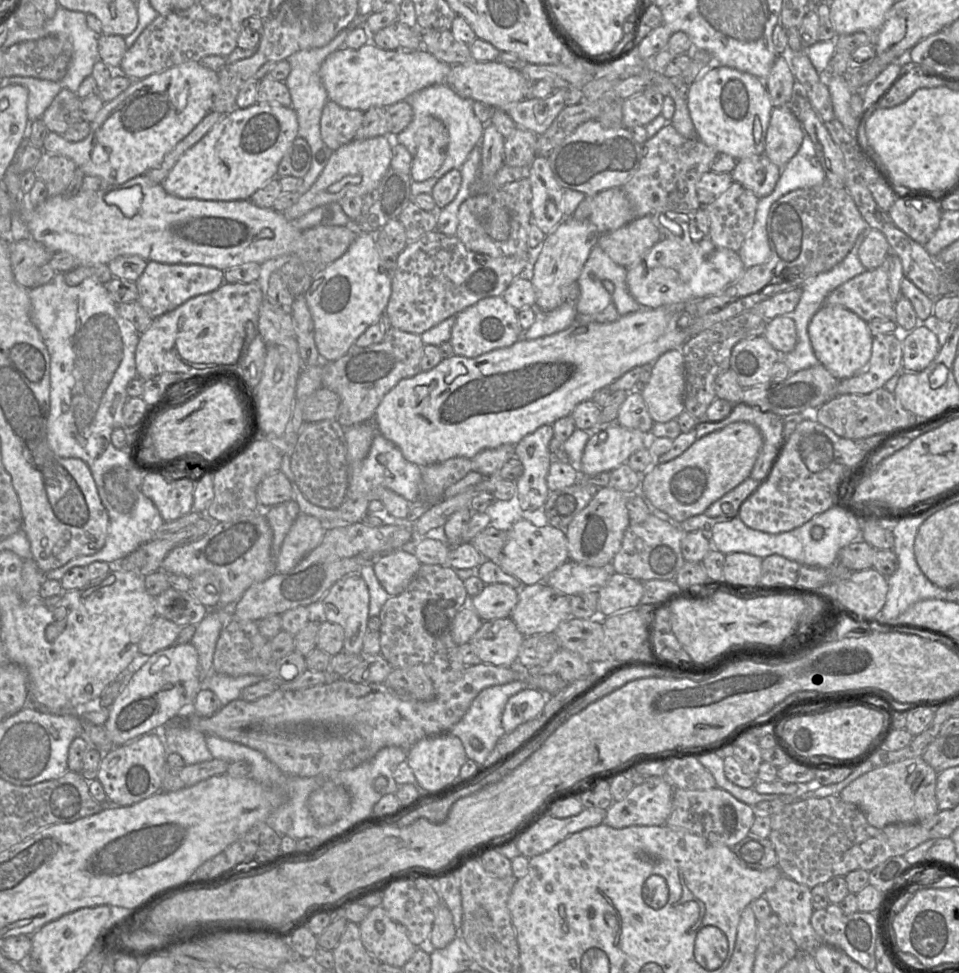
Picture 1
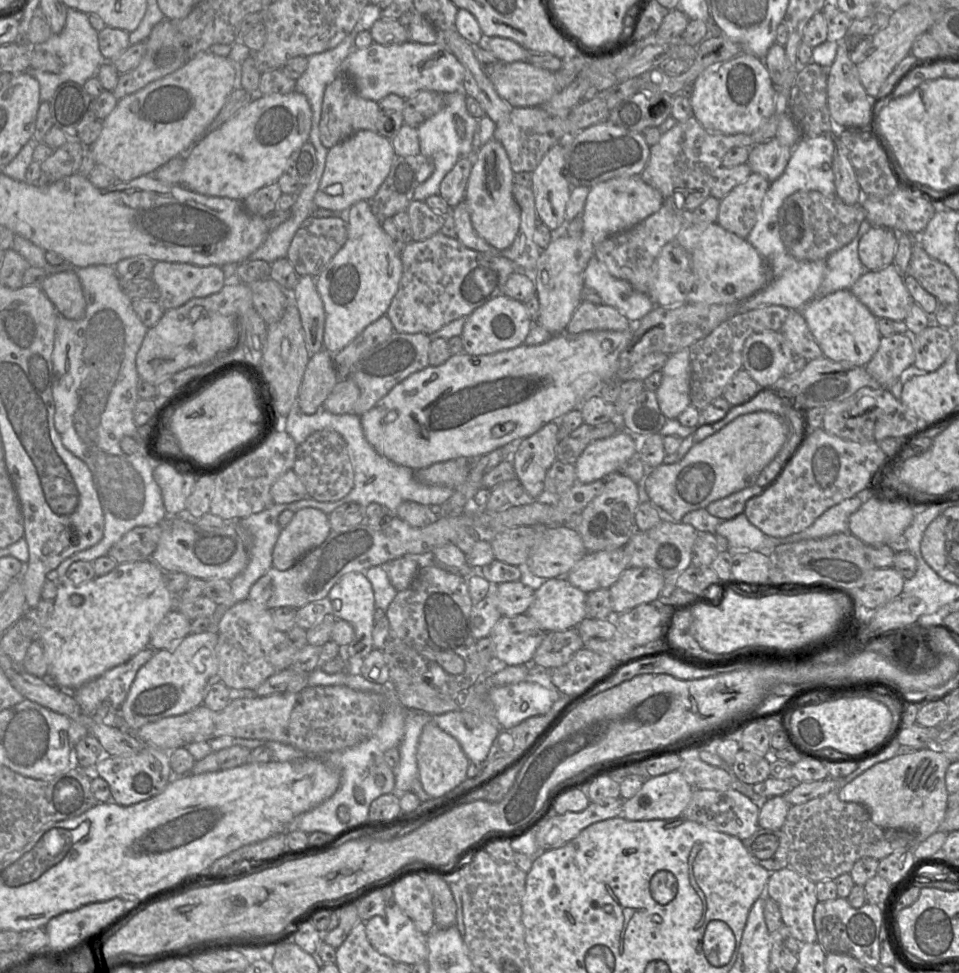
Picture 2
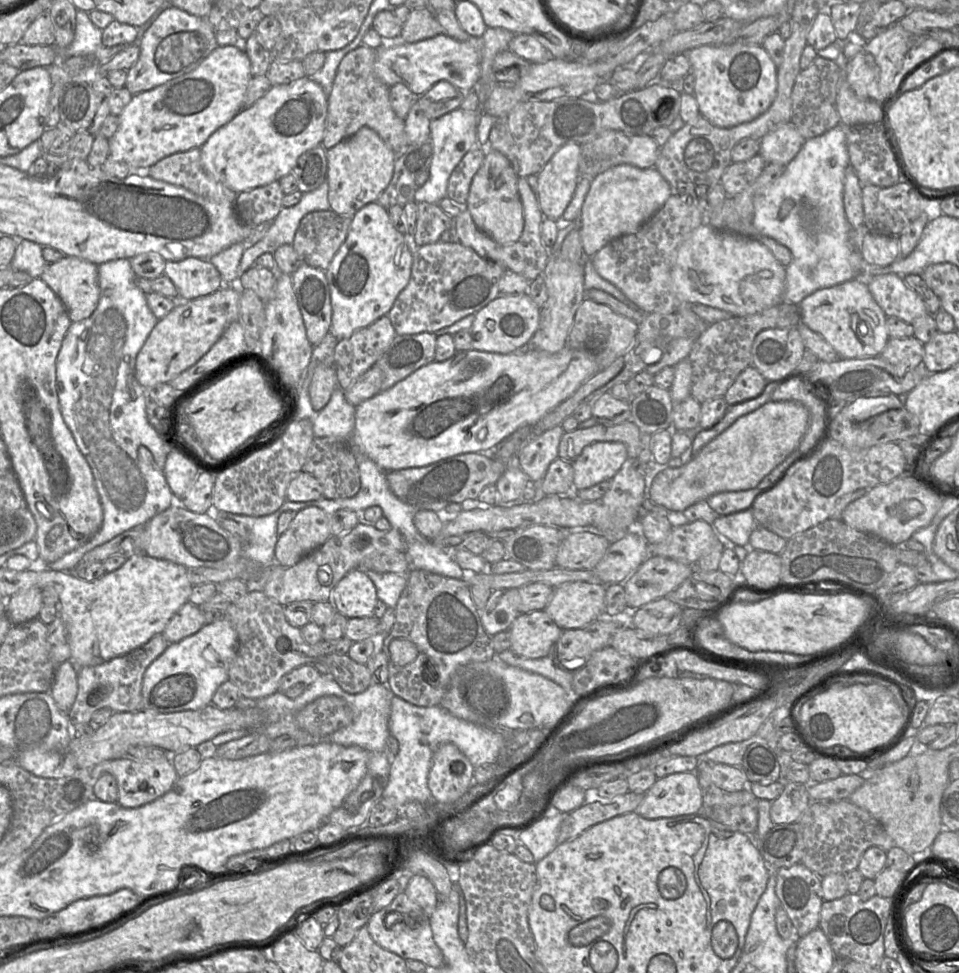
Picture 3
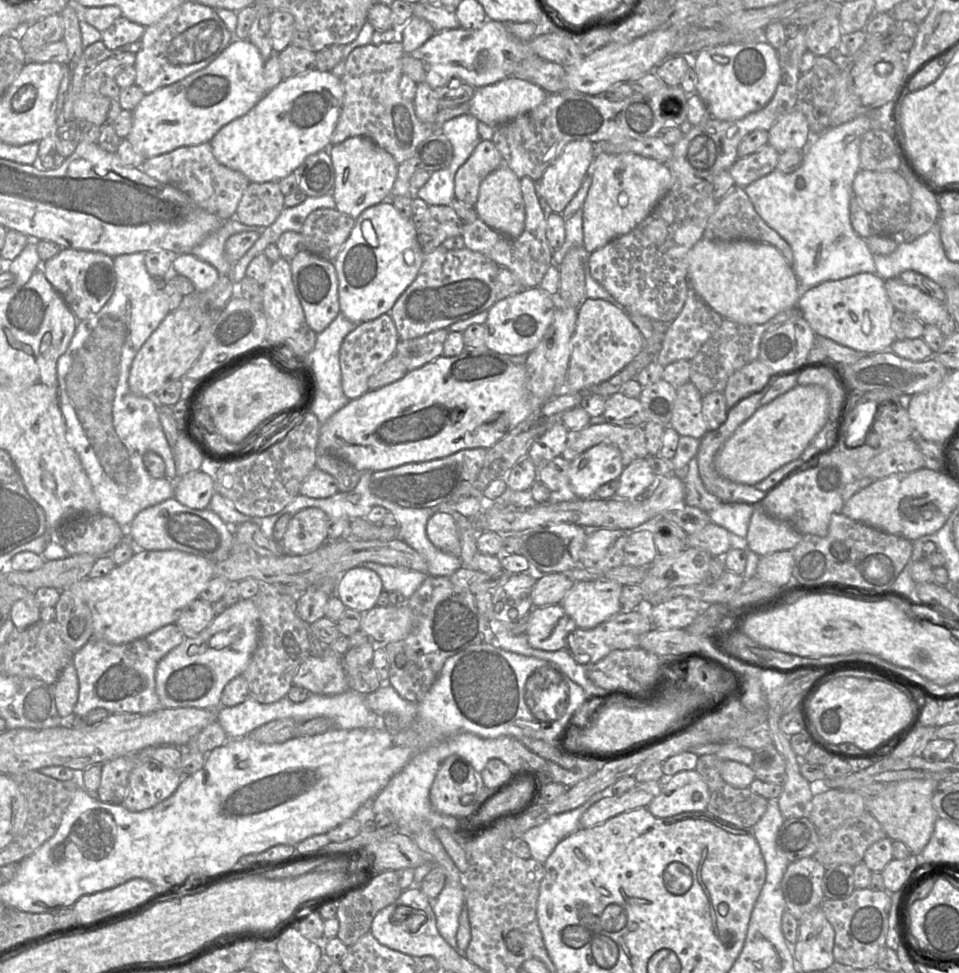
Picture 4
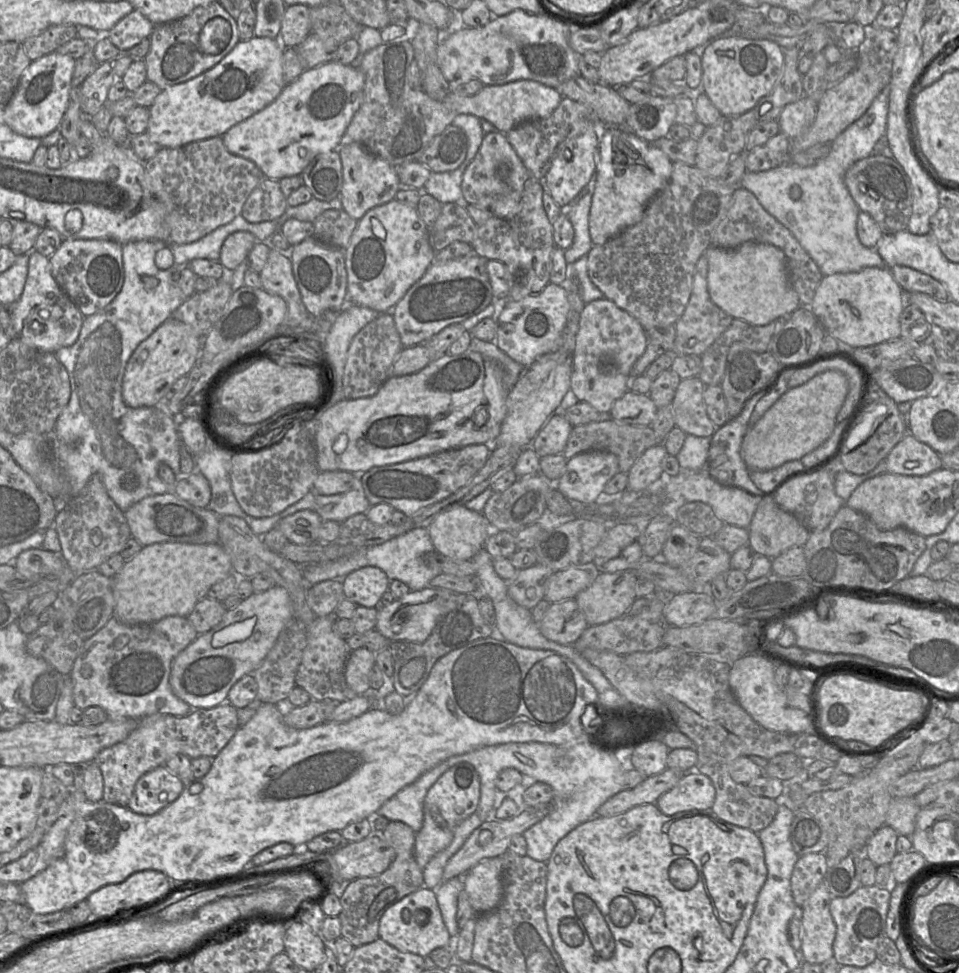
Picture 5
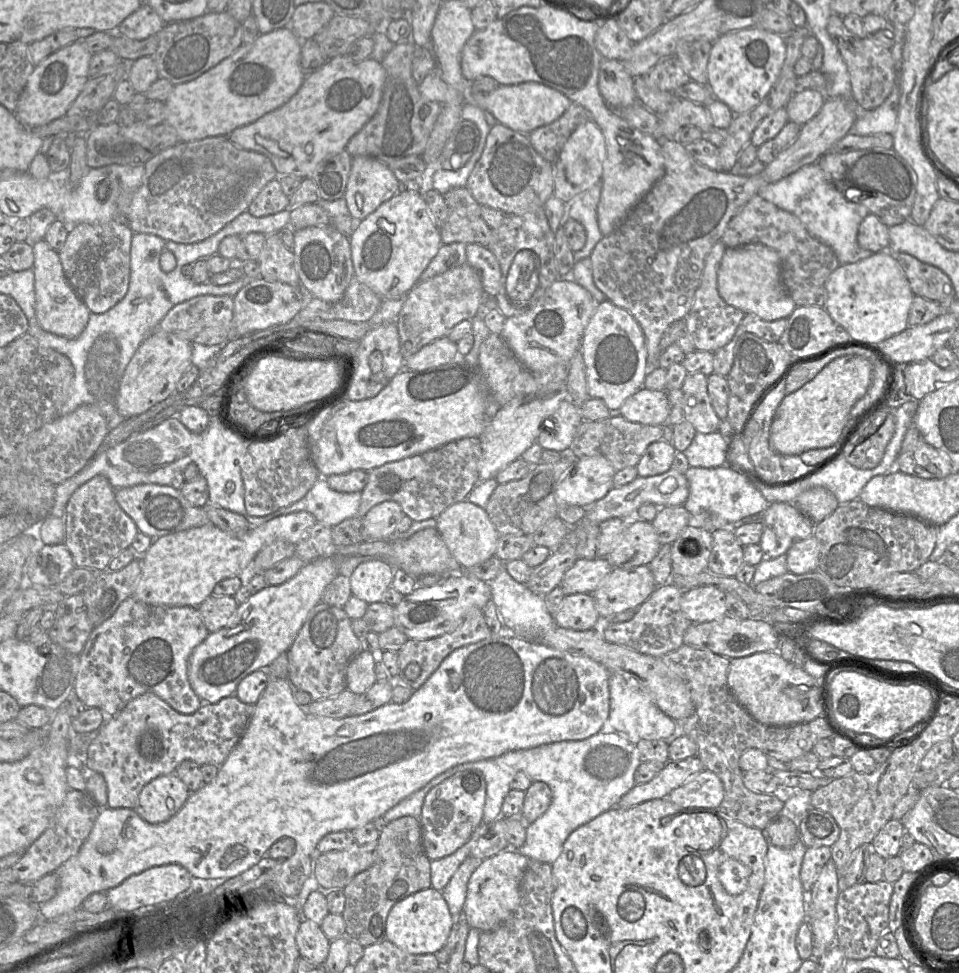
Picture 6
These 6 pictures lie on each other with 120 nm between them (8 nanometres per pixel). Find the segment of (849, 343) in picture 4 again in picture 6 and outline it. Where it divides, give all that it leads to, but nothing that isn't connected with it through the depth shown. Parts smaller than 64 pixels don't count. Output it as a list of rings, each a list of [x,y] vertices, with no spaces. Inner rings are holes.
[[[890,251],[840,265],[828,277],[826,290],[824,308],[833,321],[850,334],[852,338],[848,342],[874,347],[908,327],[914,294],[895,254]]]

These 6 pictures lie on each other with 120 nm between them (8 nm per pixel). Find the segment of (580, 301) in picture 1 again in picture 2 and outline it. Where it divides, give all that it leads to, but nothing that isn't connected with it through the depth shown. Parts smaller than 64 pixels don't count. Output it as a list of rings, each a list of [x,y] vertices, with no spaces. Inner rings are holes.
[[[595,256],[591,257],[584,272],[584,285],[595,290],[604,305],[616,308],[632,324],[638,323],[656,306],[647,294],[612,276]]]

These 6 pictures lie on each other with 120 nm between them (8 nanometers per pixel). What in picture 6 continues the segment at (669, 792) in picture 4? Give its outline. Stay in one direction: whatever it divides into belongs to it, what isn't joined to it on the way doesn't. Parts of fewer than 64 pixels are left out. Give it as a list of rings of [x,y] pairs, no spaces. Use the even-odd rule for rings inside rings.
[[[702,770],[666,798],[681,808],[717,809],[724,798],[724,787],[716,774]]]

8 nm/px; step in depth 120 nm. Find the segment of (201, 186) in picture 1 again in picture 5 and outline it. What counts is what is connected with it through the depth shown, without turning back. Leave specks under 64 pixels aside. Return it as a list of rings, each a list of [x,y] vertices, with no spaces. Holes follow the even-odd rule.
[[[329,61],[305,71],[287,84],[279,96],[263,110],[231,127],[223,136],[229,152],[254,162],[265,178],[280,180],[300,176],[318,155],[331,152],[339,145],[348,125],[363,100],[365,76],[360,67]]]

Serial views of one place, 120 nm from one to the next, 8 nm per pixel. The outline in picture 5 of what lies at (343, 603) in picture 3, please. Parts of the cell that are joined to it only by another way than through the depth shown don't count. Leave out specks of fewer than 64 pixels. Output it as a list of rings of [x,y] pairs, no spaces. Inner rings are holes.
[[[377,567],[360,568],[342,579],[344,598],[357,606],[378,608],[390,582],[386,573]]]

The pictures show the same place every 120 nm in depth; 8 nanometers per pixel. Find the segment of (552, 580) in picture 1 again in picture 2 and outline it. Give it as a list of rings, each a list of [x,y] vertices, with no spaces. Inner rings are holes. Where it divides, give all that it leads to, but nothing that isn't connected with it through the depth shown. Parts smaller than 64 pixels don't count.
[[[623,548],[588,552],[565,578],[585,593],[609,589],[627,568]]]

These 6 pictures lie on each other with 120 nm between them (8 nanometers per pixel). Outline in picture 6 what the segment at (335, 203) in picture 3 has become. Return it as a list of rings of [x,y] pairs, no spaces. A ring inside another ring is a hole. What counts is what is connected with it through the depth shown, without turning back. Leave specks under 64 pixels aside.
[[[354,156],[344,195],[350,215],[364,220],[398,193],[399,183],[384,162],[373,157]]]

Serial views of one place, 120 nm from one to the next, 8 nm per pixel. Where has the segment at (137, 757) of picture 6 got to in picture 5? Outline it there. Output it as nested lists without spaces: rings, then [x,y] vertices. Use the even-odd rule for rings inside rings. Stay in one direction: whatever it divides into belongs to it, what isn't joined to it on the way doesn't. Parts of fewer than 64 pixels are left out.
[[[229,702],[209,709],[193,708],[185,716],[157,713],[139,719],[136,728],[125,740],[101,750],[91,762],[102,772],[102,801],[127,806],[135,784],[142,775],[165,765],[166,761],[176,754],[184,754],[190,759],[213,759],[227,745],[239,727],[238,709]]]

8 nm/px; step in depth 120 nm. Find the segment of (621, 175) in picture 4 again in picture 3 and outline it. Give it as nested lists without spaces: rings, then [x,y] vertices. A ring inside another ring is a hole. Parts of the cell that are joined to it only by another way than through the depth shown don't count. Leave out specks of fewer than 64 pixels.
[[[614,166],[593,178],[579,218],[585,257],[592,257],[612,240],[638,231],[668,200],[671,187],[655,167]]]

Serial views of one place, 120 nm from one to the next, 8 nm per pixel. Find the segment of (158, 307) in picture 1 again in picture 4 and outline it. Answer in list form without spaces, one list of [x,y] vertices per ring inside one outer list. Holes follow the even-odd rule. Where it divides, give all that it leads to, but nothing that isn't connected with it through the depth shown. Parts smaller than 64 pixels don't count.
[[[190,253],[180,254],[172,261],[172,273],[187,277],[196,292],[213,287],[219,280],[218,270]]]

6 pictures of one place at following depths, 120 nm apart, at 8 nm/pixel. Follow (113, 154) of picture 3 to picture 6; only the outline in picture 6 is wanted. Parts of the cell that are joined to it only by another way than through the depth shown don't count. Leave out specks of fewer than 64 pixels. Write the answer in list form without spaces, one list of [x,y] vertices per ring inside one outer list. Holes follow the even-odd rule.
[[[288,27],[261,34],[251,43],[242,44],[231,56],[194,80],[174,85],[165,101],[164,122],[175,128],[181,142],[207,137],[227,136],[235,129],[257,121],[286,104],[299,90],[306,75],[301,64],[302,41]]]

